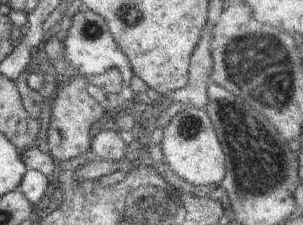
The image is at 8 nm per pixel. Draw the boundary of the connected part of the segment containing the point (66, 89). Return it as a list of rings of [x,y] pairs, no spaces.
[[[76,75],[72,81],[58,76],[59,90],[50,95],[50,127],[48,127],[49,154],[57,162],[70,160],[91,149],[90,127],[107,118],[108,112],[86,90],[86,76]]]

